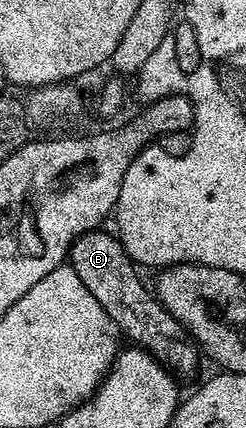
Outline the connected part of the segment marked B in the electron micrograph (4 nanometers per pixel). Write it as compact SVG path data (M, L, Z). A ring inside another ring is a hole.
M104 229L79 235L72 242L70 252L70 266L74 273L82 279L82 284L96 297L102 309L106 310L107 316L114 321L117 332L127 342L150 352L173 374L188 375L198 363L199 352L185 337L186 332L181 324L140 281L132 259L133 256L120 244L119 238L115 234L107 235Z

